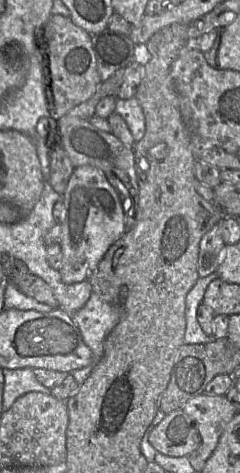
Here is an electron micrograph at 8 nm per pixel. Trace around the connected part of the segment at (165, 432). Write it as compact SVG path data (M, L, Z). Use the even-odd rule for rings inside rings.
M182 409L173 411L153 428L149 442L154 449L169 457L188 457L201 444L194 422Z

